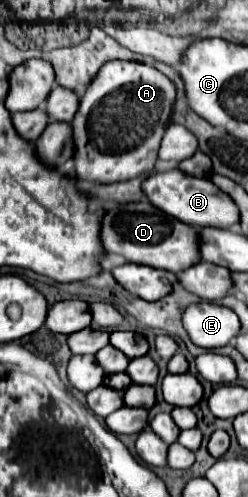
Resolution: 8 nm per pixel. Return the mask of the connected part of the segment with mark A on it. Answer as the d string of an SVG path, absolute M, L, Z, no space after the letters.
M107 61L79 103L73 125L75 177L115 183L151 173L163 133L171 121L177 89L161 71L139 61Z

